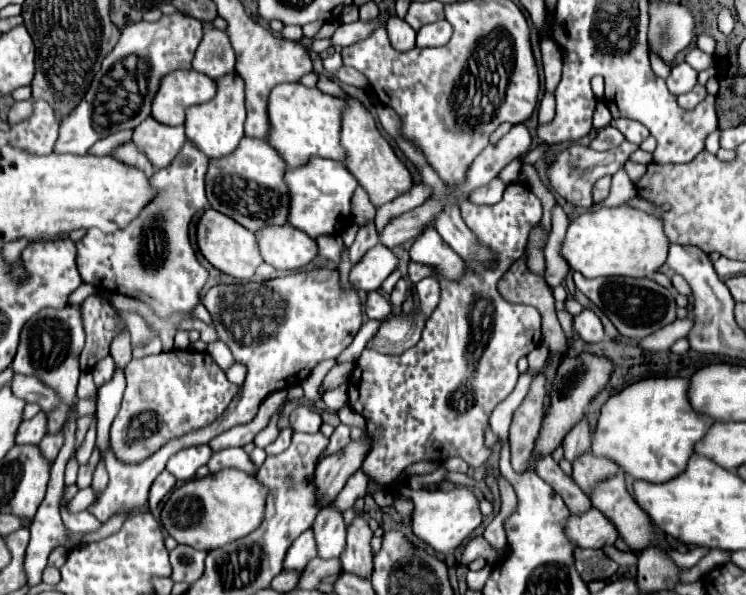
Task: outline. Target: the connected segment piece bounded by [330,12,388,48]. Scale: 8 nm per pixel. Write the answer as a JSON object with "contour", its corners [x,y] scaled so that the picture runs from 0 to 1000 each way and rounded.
{"contour":[[[509,20],[509,27],[504,30],[504,34],[499,34],[499,37],[485,37],[485,34],[480,34],[480,37],[472,37],[472,40],[456,40],[453,47],[450,47],[450,54],[445,57],[445,77],[469,77],[469,74],[475,74],[475,71],[480,71],[480,67],[488,67],[491,61],[496,61],[499,57],[499,50],[509,40],[509,37],[517,37],[520,34],[520,20]]]}

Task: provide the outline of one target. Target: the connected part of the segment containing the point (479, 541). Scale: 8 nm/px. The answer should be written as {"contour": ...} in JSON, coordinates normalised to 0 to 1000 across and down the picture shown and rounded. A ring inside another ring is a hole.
{"contour":[[[633,904],[633,908],[627,908],[622,918],[619,918],[619,931],[617,931],[617,948],[619,951],[625,951],[625,948],[630,948],[633,941],[638,941],[638,938],[651,938],[651,945],[654,948],[660,948],[662,945],[662,938],[665,941],[670,941],[673,938],[673,931],[676,928],[670,928],[670,931],[665,931],[660,921],[657,921],[657,914],[649,908],[649,904]]]}

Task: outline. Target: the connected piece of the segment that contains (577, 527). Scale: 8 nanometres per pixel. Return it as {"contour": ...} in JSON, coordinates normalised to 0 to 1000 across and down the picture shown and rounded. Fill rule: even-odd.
{"contour":[[[799,854],[780,867],[764,867],[759,894],[761,904],[777,921],[810,921],[831,904],[823,881],[818,881],[818,874]]]}

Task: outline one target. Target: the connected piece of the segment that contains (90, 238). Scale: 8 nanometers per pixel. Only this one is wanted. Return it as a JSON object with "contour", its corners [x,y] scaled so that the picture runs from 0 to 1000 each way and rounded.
{"contour":[[[249,239],[236,269],[228,279],[209,286],[201,299],[206,333],[190,350],[177,376],[150,393],[121,383],[115,397],[102,407],[102,444],[110,474],[190,504],[214,538],[228,534],[233,524],[257,524],[268,511],[268,487],[282,467],[279,454],[265,440],[255,407],[255,373],[263,356],[271,356],[279,346],[273,319],[276,286],[279,266]]]}

